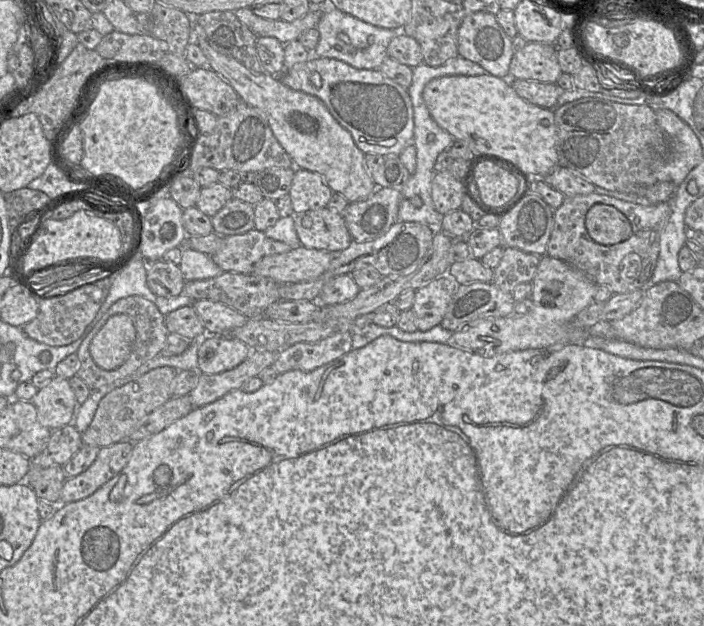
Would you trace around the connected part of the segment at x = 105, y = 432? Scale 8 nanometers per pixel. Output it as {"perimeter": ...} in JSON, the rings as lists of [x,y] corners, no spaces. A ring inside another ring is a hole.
{"perimeter":[[[158,367],[108,393],[99,402],[89,427],[82,433],[82,445],[103,448],[129,440],[132,432],[149,414],[173,397],[176,375],[177,371],[172,367]]]}

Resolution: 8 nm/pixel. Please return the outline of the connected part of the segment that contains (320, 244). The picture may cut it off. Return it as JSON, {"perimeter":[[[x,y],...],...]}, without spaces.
{"perimeter":[[[328,207],[295,213],[293,218],[297,236],[305,248],[339,253],[352,242],[343,215]]]}

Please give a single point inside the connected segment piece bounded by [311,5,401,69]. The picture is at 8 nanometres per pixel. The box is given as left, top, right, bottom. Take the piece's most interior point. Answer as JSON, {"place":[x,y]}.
{"place":[342,36]}

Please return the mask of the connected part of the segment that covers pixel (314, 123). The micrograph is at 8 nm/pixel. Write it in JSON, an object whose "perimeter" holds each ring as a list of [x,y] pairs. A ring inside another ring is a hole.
{"perimeter":[[[194,18],[193,41],[205,55],[207,66],[233,87],[242,102],[266,117],[296,168],[321,174],[332,191],[343,195],[349,203],[365,200],[374,193],[376,184],[365,166],[365,154],[318,97],[287,87],[277,75],[255,74],[235,58],[219,53],[209,44],[203,28]]]}

